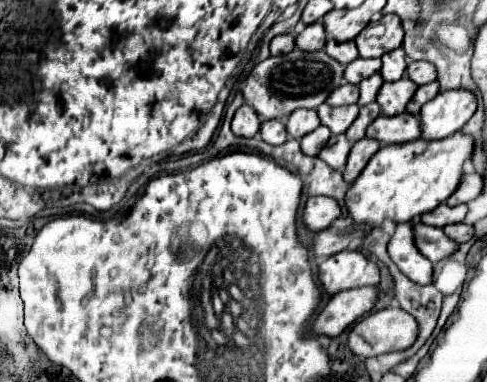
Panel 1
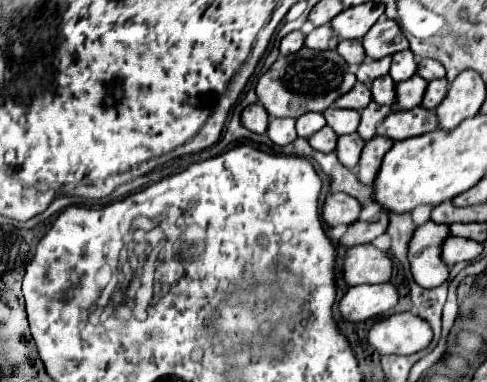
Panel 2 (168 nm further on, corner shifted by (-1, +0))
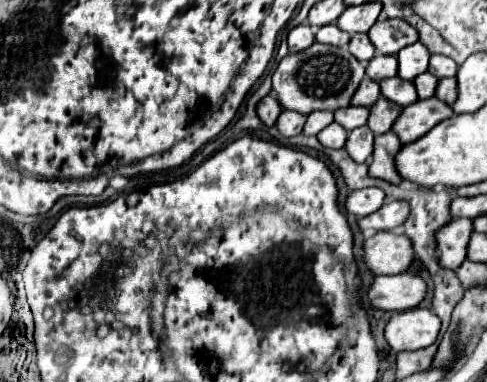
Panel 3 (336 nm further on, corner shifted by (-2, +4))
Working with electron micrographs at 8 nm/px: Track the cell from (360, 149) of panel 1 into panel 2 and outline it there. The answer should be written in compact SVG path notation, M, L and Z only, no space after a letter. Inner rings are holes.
M375 137L369 139L361 151L361 159L357 165L357 179L363 185L371 185L375 179L375 171L379 169L379 163L383 159L383 155L391 149L393 141L389 137Z

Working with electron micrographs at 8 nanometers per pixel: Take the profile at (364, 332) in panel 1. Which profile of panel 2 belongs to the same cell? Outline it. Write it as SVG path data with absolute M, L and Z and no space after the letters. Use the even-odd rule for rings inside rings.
M411 311L379 319L367 335L369 345L375 347L379 355L411 355L425 349L431 339L431 327Z

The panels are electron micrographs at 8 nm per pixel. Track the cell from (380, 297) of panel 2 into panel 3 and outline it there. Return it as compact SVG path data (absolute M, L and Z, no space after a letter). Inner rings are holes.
M398 273L376 277L368 299L372 307L384 311L406 311L418 307L426 297L426 283L420 275L414 273Z

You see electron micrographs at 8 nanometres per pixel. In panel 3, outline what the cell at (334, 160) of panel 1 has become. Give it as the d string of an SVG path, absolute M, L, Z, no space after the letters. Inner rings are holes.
M364 125L350 131L348 141L346 141L346 151L356 163L364 163L372 155L372 149L374 149L372 145L374 145L374 133Z

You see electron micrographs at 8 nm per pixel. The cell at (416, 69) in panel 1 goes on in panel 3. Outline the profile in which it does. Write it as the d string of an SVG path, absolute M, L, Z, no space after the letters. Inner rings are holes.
M432 55L432 57L430 57L428 73L436 75L438 79L442 79L442 77L456 77L458 65L456 65L454 59L450 59L450 57L446 57L446 55Z

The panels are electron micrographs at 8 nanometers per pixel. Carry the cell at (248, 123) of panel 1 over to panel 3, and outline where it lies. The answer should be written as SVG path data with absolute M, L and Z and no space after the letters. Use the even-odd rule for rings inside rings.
M272 95L264 97L264 99L260 101L260 105L258 105L258 115L260 115L262 123L268 125L268 127L272 127L272 125L276 123L276 119L278 119L280 113L282 113L282 107L280 107L278 99L272 97Z

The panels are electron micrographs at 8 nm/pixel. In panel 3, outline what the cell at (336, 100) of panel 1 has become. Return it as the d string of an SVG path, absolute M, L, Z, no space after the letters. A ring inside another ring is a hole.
M364 77L356 95L352 97L352 105L362 105L362 107L372 107L380 97L380 85L372 81L370 77Z

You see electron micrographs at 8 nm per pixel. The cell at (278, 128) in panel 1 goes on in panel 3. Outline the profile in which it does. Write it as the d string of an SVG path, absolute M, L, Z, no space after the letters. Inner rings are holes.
M284 109L276 121L276 127L278 131L284 135L284 137L294 137L294 135L300 135L302 129L304 129L304 123L306 123L306 115L300 115L298 111L288 111Z

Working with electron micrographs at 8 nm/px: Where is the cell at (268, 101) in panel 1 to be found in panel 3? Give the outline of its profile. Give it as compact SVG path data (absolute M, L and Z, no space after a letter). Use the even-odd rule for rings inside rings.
M314 43L306 51L288 55L280 61L276 73L272 75L272 93L284 109L300 111L302 115L308 115L318 109L336 111L350 105L350 99L356 93L362 77L364 67L356 57L352 57L348 47Z

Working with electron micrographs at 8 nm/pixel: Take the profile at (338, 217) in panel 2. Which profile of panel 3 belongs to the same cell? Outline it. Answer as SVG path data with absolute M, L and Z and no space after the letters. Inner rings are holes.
M378 187L350 191L350 195L346 199L346 211L350 215L356 215L356 217L370 215L370 213L378 211L384 205L384 197L386 197L384 191L378 189Z

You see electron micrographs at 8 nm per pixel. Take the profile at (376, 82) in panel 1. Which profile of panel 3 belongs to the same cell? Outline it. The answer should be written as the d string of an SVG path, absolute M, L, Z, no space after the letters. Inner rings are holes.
M392 77L392 79L380 81L380 87L382 87L382 95L386 99L392 99L392 103L400 103L402 107L418 101L418 93L416 93L416 87L412 85L412 81Z

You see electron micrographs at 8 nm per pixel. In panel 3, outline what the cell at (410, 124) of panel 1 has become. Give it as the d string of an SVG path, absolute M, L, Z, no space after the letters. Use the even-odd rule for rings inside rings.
M432 97L426 101L420 99L420 101L404 107L404 111L402 111L400 119L396 119L392 131L406 145L406 143L412 143L412 141L420 139L422 135L426 135L434 125L448 119L452 113L454 113L452 107L446 105L444 101L440 101L438 97Z

